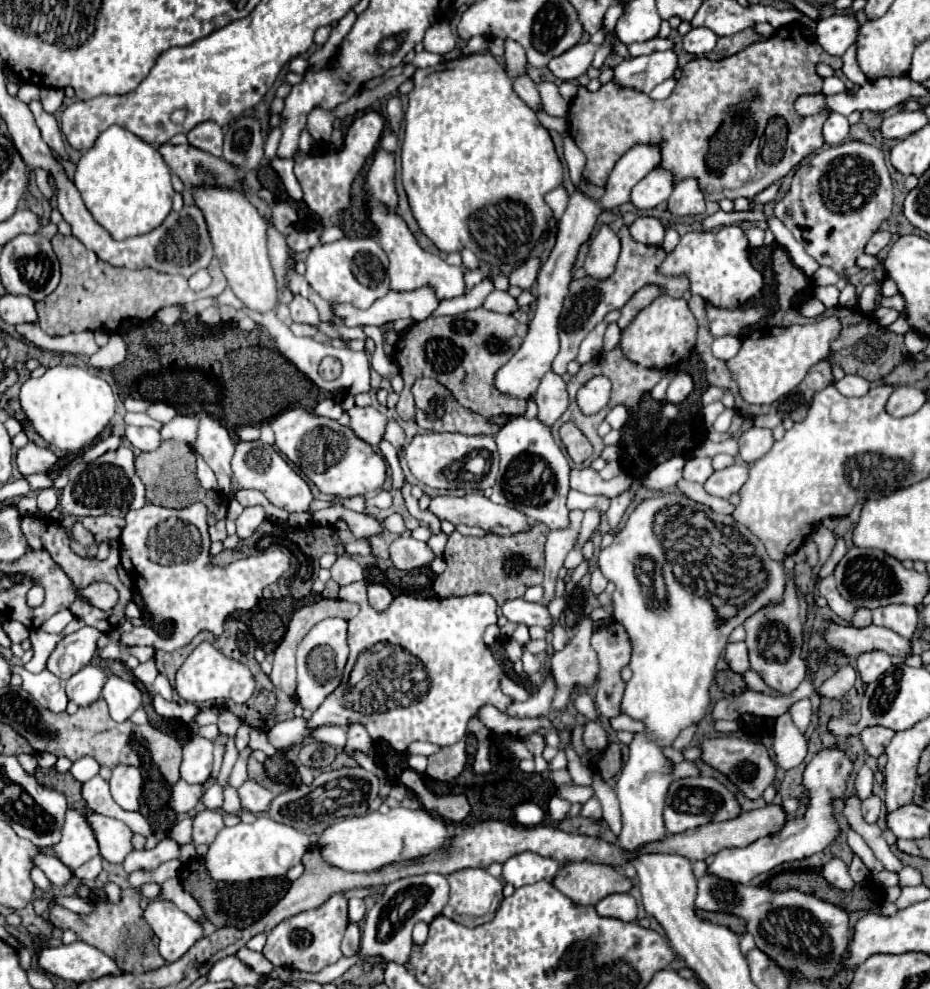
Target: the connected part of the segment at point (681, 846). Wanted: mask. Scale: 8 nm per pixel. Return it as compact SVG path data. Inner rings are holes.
M766 805L762 809L754 809L754 811L744 811L740 813L736 819L728 819L728 821L720 821L720 823L706 823L702 827L690 829L690 831L682 831L678 835L668 835L664 841L660 843L650 843L644 847L644 851L660 851L660 853L678 853L688 857L690 861L696 859L704 859L708 855L714 855L726 847L748 847L750 843L762 839L762 837L770 837L780 833L780 829L786 825L788 815L784 811L782 805Z

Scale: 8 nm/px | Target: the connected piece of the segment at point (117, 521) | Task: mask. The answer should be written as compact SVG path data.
M100 515L100 517L66 517L62 523L74 523L82 521L86 529L90 529L96 535L96 543L108 541L108 543L118 543L122 529L126 521L122 517L112 517L112 515Z

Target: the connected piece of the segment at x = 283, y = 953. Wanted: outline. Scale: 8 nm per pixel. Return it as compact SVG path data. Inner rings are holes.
M334 895L322 907L312 909L312 911L302 911L282 921L280 925L276 925L268 933L268 941L262 953L274 965L298 969L306 973L318 973L342 957L340 941L344 937L348 923L350 923L348 921L348 899L344 895Z

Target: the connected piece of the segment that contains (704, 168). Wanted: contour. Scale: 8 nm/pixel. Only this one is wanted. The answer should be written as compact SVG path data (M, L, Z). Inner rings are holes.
M794 21L794 23L790 23L790 25L786 25L786 27L780 27L780 29L778 29L778 31L776 31L776 33L774 33L774 35L772 35L772 37L770 37L770 39L766 39L766 41L758 41L758 43L752 43L752 45L750 45L750 47L748 47L748 49L744 49L744 51L740 51L740 53L736 53L736 55L732 55L732 57L726 57L726 59L720 59L720 61L710 61L710 59L706 59L706 57L696 57L696 59L692 59L692 61L690 61L690 63L688 63L688 65L684 65L684 69L682 69L682 77L680 77L680 79L678 79L678 81L676 81L676 87L674 87L674 91L672 91L672 95L670 95L670 97L668 97L668 99L664 99L664 101L654 101L654 99L650 99L650 97L648 97L648 95L646 95L646 93L642 93L642 91L636 91L636 89L632 89L632 87L628 87L628 89L624 89L624 87L618 87L618 83L616 83L616 81L614 81L614 79L612 79L612 81L608 81L608 83L604 83L604 85L602 85L602 87L600 87L600 89L598 89L598 91L596 91L596 93L592 93L592 91L588 91L588 89L586 89L586 87L582 87L582 85L580 85L580 87L578 87L578 93L576 93L576 97L574 97L574 101L572 101L572 105L570 105L570 109L568 109L568 131L570 131L570 135L572 135L572 139L574 139L574 141L576 141L576 145L578 145L578 147L580 147L580 151L582 151L582 153L584 153L584 155L586 155L586 167L584 167L584 173L582 173L582 177L584 177L584 179L586 179L586 181L590 181L590 183L592 183L592 185L598 185L598 187L604 187L604 185L606 185L606 179L608 179L608 175L610 175L610 171L612 171L612 169L614 169L614 165L616 165L616 161L618 161L618 159L620 159L620 157L622 157L622 155L624 155L624 153L626 153L626 151L628 151L628 149L630 149L630 147L632 147L632 145L634 145L634 143L660 143L660 145L662 145L662 165L664 165L664 167L666 167L666 169L670 169L670 171L672 171L672 175L674 175L674 179L676 179L676 183L678 183L678 181L680 181L680 179L684 179L684 177L696 177L696 179L698 179L698 181L700 181L700 183L702 183L702 191L706 191L706 199L708 199L708 201L722 201L722 199L738 199L738 197L746 197L746 199L752 199L752 197L756 197L756 195L758 195L758 193L760 193L760 191L764 191L764 189L766 189L766 187L768 187L768 185L772 185L772 183L776 183L776 181L778 181L778 179L782 179L782 177L784 177L784 175L786 175L786 173L788 173L788 171L790 171L790 169L792 169L792 167L796 167L796 165L798 165L798 163L800 163L800 161L802 161L802 159L804 159L804 157L808 157L808 155L812 155L812 153L814 153L814 151L816 151L816 149L820 149L820 147L822 147L822 145L824 145L824 137L822 137L822 125L824 125L824 121L826 121L826 115L816 115L816 117L806 117L806 119L802 119L802 117L798 117L798 115L794 115L794 99L796 99L796 97L798 97L798 95L802 95L802 93L818 93L818 91L820 91L820 83L822 83L822 79L820 79L820 77L818 77L818 75L816 75L816 71L814 71L814 65L816 65L816 63L828 63L828 65L830 65L830 67L834 67L834 69L840 69L840 59L838 59L838 57L832 57L832 55L826 55L826 51L822 51L822 47L818 47L818 43L814 43L814 41L806 41L806 37L804 37L804 33L802 33L802 25L800 25L800 23L798 23L798 21ZM730 119L734 119L734 123L738 123L738 125L740 125L740 139L738 139L738 149L742 149L742 151L740 151L740 155L738 155L738 149L736 149L736 151L734 151L734 153L732 153L732 157L730 157L730 159L726 159L726 161L724 161L724 167L720 167L720 169L718 169L718 167L716 167L716 169L710 169L710 167L708 167L708 163L706 163L706 157L708 157L708 151L710 151L710 143L712 143L712 139L714 139L714 137L716 137L716 133L718 133L718 131L720 131L720 129L722 129L722 125L724 125L724 123L726 123L726 121L730 121Z

